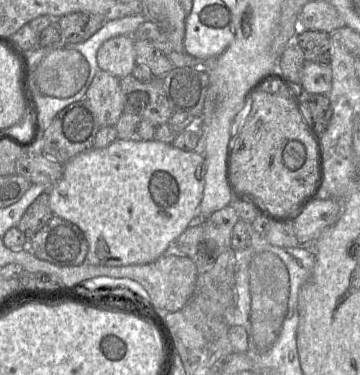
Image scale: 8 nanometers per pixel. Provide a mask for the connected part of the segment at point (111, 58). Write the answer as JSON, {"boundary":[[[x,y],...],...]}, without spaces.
{"boundary":[[[121,35],[106,40],[96,53],[100,70],[121,79],[131,75],[136,64],[136,52],[132,35]]]}

